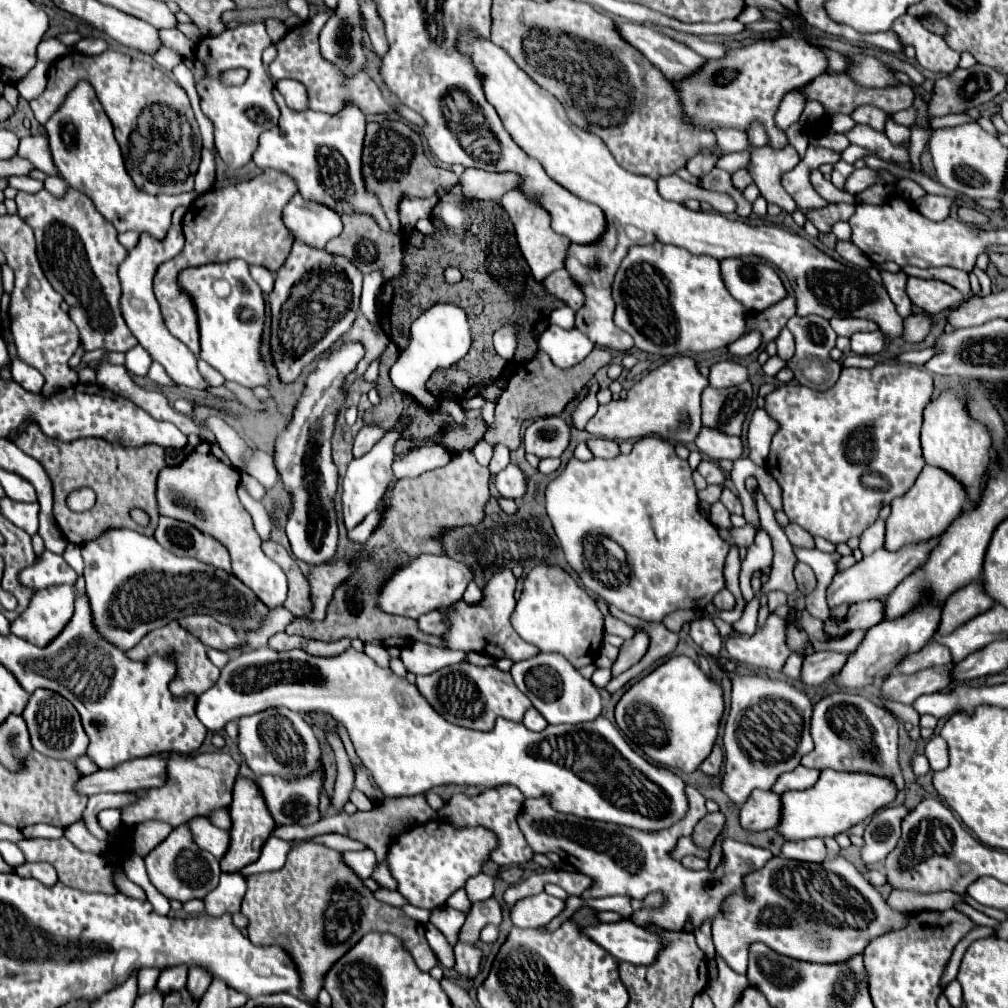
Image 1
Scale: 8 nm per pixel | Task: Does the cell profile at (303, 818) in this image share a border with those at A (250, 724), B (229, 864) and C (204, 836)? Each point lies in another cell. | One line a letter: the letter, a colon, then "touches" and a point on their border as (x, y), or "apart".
A: touches (288, 780)
B: touches (266, 805)
C: apart

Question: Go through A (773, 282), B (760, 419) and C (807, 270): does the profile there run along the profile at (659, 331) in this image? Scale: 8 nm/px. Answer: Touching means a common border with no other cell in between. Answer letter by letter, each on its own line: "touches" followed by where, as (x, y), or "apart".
A: touches (729, 291)
B: apart
C: touches (619, 266)

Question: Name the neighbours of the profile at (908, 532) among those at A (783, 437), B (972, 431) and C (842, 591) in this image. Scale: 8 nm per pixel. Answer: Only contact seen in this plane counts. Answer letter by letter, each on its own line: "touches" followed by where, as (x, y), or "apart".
A: touches (910, 487)
B: touches (951, 477)
C: touches (908, 545)

